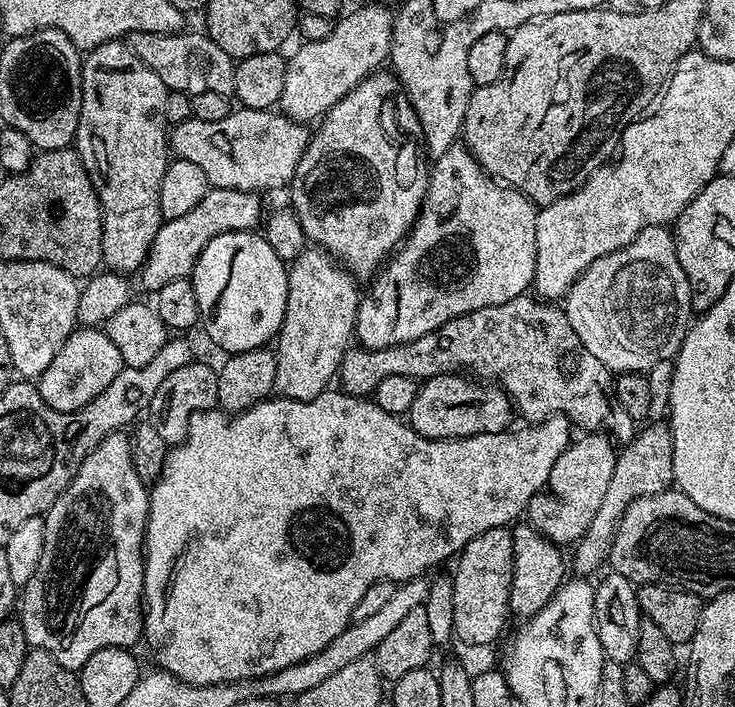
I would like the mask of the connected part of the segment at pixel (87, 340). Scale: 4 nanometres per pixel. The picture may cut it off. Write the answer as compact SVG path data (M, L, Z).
M80 326L66 338L62 350L54 354L54 362L38 378L38 387L46 406L59 412L77 412L82 406L94 402L114 378L124 369L122 354L104 331L96 326Z

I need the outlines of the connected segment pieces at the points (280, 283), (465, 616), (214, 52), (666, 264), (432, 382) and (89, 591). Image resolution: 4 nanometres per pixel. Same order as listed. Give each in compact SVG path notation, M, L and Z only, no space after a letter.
M259 231L218 234L218 238L210 241L202 250L190 279L194 295L198 298L202 328L208 331L209 338L224 354L265 347L279 333L286 314L288 269L285 261L280 259L270 242Z
M495 528L494 530L486 530L486 534L478 534L478 538L474 538L467 546L460 551L458 559L455 561L456 572L452 576L452 585L454 586L454 636L458 641L464 644L492 644L504 632L504 623L510 620L508 611L508 599L510 598L510 590L512 589L512 571L514 570L514 542L512 534L508 528Z
M181 30L179 32L130 32L127 33L128 47L162 78L162 82L173 92L186 92L194 97L203 92L213 92L231 97L236 91L237 61L226 50L222 50L203 32Z
M650 226L626 246L598 258L570 286L567 296L563 297L562 307L584 349L594 354L594 358L613 374L646 374L658 362L672 360L680 351L684 335L694 320L690 282L686 270L682 270L682 262L678 262L675 235L667 227Z
M449 374L427 377L420 384L406 420L419 436L431 440L454 440L461 436L505 431L511 425L508 423L512 416L512 399L495 383L481 382L464 374Z
M123 431L112 432L103 440L93 452L89 452L86 459L80 464L76 477L66 486L66 490L52 503L44 516L44 529L46 530L46 546L42 546L42 562L38 562L38 570L34 570L34 578L23 585L22 595L18 600L18 619L22 630L26 634L32 648L46 650L62 666L78 670L98 650L103 648L131 649L132 644L140 644L144 634L144 531L148 525L148 497L149 485L138 478L138 470L134 470L132 461L132 441Z

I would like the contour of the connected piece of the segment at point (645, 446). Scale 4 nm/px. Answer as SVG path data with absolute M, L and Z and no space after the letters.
M663 421L647 423L639 429L635 436L617 453L614 472L610 483L606 486L605 497L598 508L598 514L591 520L587 534L577 541L573 549L574 558L570 560L573 572L586 578L607 561L607 555L616 537L617 526L629 506L638 497L652 496L654 493L669 491L675 483L673 474L673 436L671 427Z

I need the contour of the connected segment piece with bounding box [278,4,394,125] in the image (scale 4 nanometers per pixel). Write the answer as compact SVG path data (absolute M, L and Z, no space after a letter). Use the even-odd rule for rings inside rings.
M368 4L354 9L349 16L341 15L326 38L301 43L301 48L287 57L286 83L282 86L279 111L302 125L307 125L308 120L319 121L341 98L350 94L354 86L373 75L383 60L385 63L389 59L393 19L393 13L388 13L382 5Z

